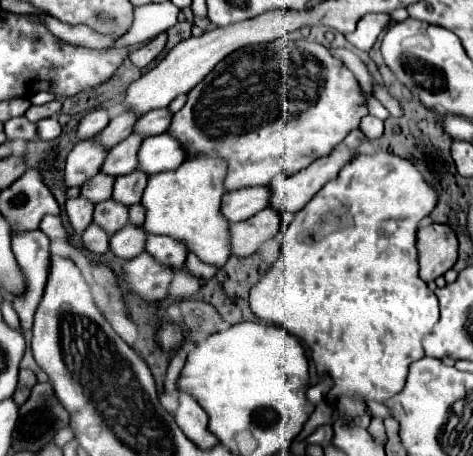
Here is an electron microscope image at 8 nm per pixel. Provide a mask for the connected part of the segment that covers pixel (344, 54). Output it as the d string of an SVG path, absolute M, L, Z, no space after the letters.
M336 49L332 51L332 53L353 72L362 89L365 92L368 92L368 94L371 94L374 82L363 61L359 57L353 56L353 54L347 49Z

